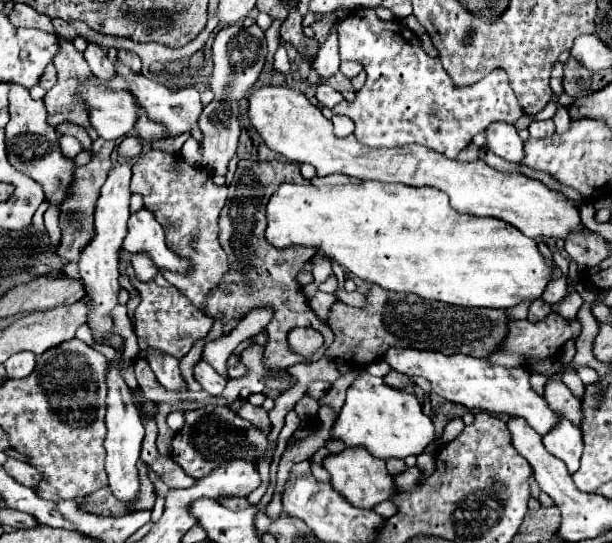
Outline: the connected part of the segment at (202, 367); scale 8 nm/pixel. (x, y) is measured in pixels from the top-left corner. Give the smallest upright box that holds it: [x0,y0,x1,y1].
[195,360,227,396]

